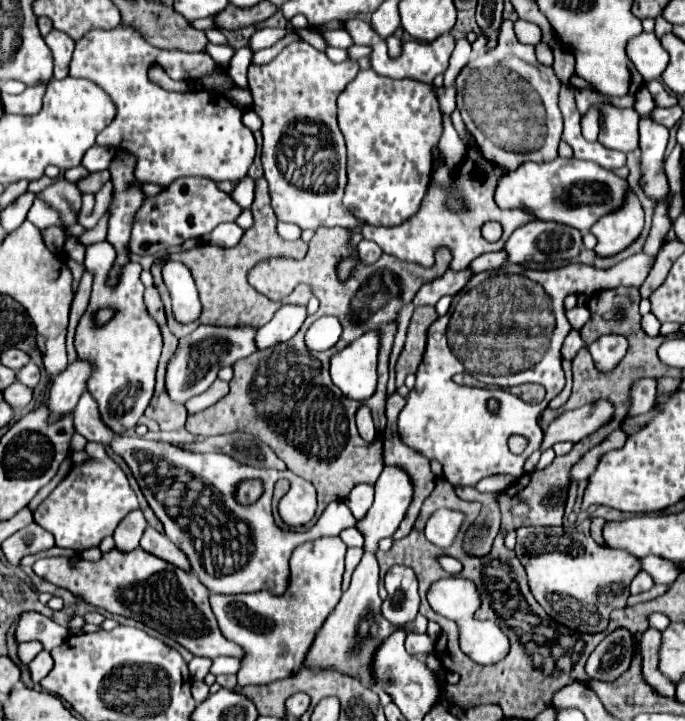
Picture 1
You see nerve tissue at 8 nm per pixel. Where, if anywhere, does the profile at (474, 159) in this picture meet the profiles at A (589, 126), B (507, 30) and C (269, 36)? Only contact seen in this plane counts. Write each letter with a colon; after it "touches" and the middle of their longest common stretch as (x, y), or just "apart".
A: apart
B: touches (484, 155)
C: apart

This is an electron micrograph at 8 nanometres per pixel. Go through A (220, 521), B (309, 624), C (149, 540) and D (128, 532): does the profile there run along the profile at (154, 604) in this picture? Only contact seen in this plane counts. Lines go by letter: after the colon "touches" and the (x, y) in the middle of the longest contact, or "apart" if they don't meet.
A: touches (200, 581)
B: touches (220, 631)
C: touches (163, 559)
D: touches (126, 550)

